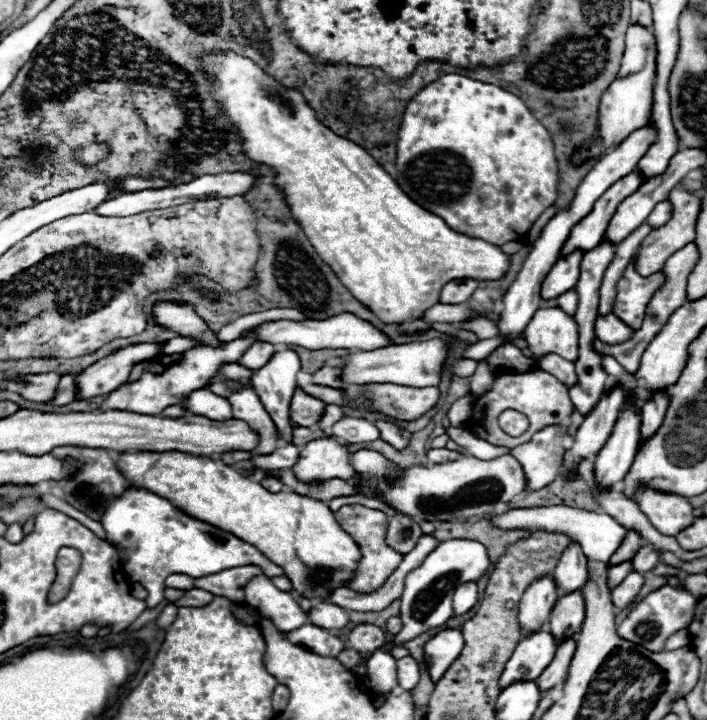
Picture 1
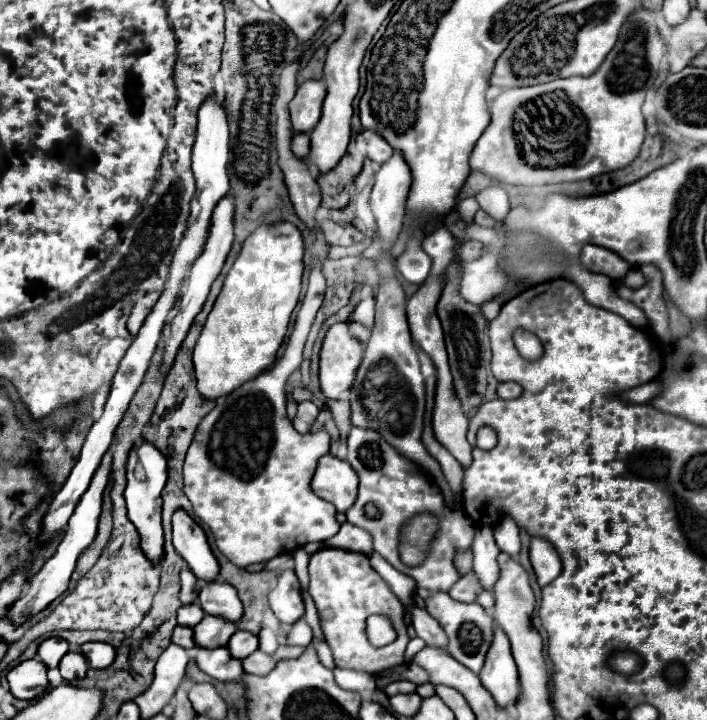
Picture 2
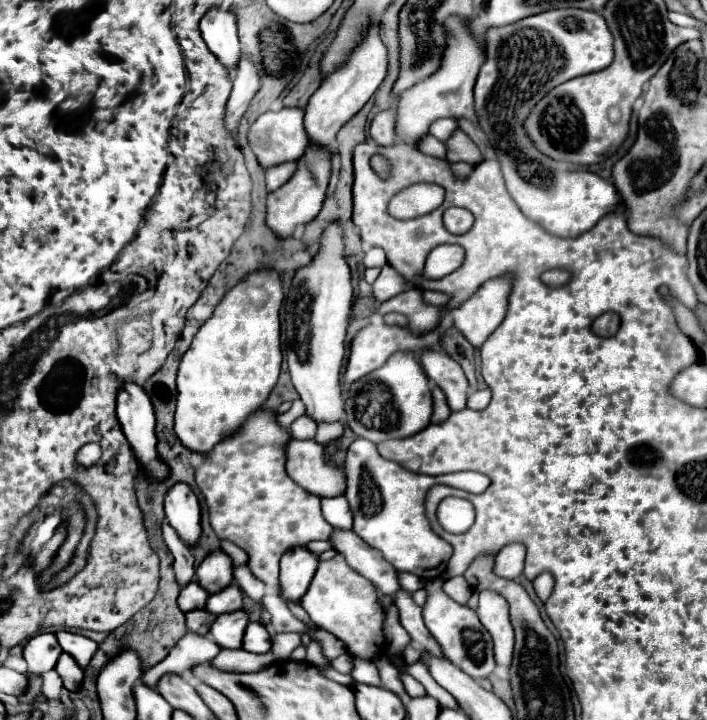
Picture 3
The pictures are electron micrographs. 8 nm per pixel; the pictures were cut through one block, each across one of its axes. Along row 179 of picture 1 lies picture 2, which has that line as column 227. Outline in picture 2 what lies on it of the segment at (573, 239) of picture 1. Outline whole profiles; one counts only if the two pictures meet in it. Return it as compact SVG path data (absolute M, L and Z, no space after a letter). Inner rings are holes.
M204 616L202 624L194 626L194 642L198 648L212 650L226 646L234 632L234 624L226 624L226 620L214 620L214 616Z

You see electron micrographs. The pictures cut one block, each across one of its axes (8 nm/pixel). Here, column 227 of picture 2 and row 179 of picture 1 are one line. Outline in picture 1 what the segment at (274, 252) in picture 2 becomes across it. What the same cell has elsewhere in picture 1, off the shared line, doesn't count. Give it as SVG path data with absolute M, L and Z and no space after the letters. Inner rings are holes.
M236 54L212 56L206 68L216 76L214 94L222 102L228 118L234 122L234 130L242 136L246 156L276 170L276 184L284 190L292 216L306 232L314 250L336 272L340 282L346 284L352 296L356 296L356 300L366 308L372 308L380 320L388 324L404 324L408 320L422 318L428 308L440 302L440 292L450 280L498 280L508 272L510 256L504 254L500 246L460 234L440 216L416 206L414 200L364 148L328 130L316 118L312 108L308 108L302 94L286 90L252 60Z

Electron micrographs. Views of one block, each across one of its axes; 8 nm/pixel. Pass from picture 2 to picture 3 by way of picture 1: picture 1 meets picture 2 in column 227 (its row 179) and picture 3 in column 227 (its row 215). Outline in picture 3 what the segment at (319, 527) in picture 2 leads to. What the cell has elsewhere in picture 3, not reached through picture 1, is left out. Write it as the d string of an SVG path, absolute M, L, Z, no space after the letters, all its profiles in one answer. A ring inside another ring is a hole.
M260 408L234 432L220 440L210 452L202 454L202 464L196 468L196 486L206 498L210 510L210 524L220 540L240 546L248 554L250 572L262 582L278 588L278 560L284 552L304 546L310 540L330 540L334 528L322 518L320 498L300 488L286 472L286 442L290 432L276 420L274 410Z

